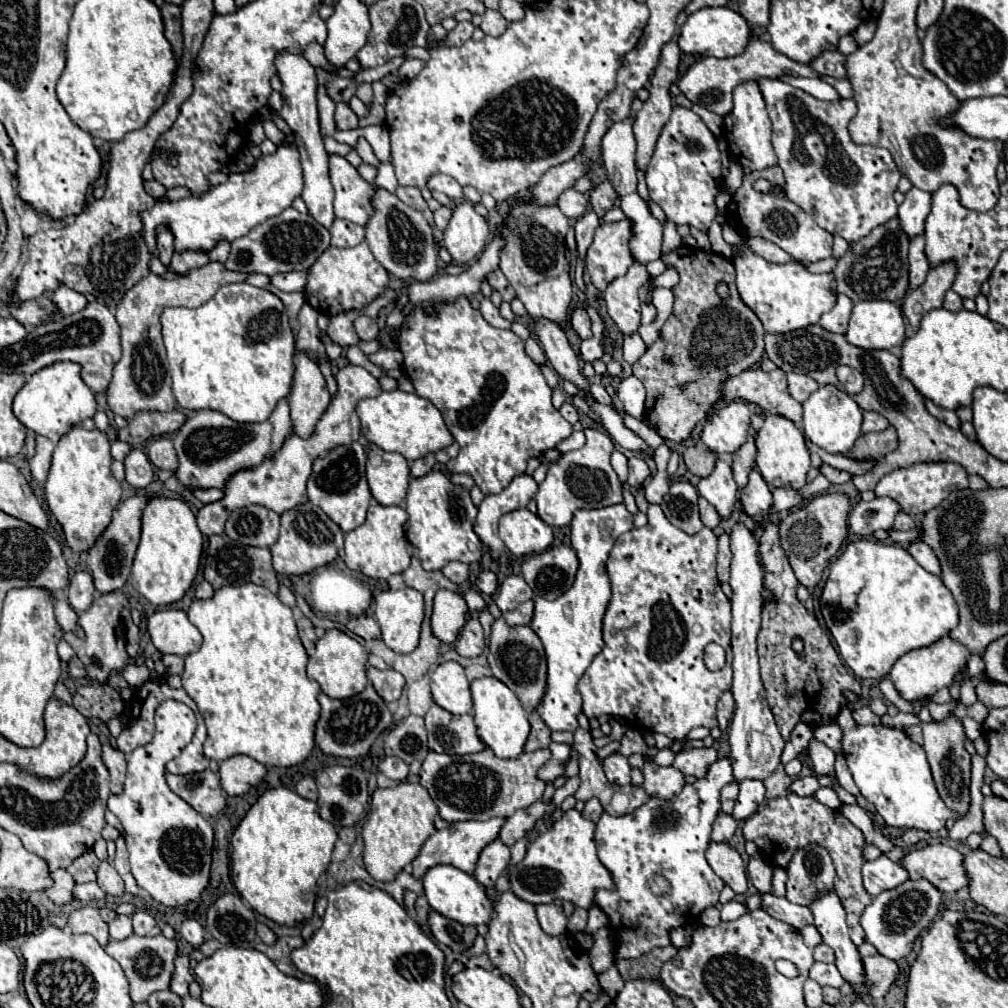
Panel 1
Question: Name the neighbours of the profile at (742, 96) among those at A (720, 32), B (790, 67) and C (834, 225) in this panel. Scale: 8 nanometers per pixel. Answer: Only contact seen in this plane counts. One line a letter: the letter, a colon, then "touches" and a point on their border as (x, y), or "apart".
A: apart
B: touches (733, 91)
C: touches (770, 120)

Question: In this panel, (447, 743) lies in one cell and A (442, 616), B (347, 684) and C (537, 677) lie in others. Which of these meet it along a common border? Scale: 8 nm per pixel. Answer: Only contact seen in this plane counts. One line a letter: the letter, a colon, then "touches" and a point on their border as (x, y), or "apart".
A: apart
B: apart
C: apart

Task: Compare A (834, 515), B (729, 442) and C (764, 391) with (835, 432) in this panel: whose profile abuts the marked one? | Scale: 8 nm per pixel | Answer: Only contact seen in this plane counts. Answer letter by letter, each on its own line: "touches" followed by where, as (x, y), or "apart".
A: apart
B: apart
C: touches (802, 415)

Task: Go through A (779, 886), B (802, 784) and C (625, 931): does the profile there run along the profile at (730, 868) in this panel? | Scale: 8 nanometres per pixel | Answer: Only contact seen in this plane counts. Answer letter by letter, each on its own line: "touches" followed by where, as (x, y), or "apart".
A: apart
B: apart
C: touches (711, 866)

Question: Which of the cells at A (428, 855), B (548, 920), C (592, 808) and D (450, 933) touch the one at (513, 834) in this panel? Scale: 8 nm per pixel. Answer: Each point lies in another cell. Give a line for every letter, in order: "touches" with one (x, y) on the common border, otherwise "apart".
A: touches (500, 828)
B: apart
C: apart
D: apart

